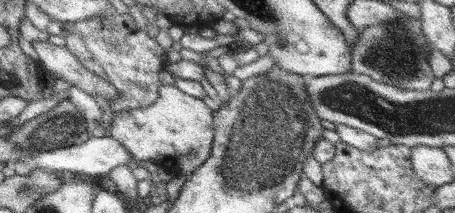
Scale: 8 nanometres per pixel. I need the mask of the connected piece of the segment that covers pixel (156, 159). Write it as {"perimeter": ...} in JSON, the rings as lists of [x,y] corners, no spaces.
{"perimeter":[[[162,85],[159,88],[158,98],[152,104],[146,105],[144,108],[115,113],[109,126],[108,135],[118,140],[126,152],[132,156],[132,167],[137,167],[137,162],[150,160],[158,167],[165,168],[166,172],[172,176],[171,180],[178,176],[190,178],[194,170],[198,170],[202,166],[212,151],[215,135],[213,118],[214,111],[202,99],[190,96],[178,90],[174,85]]]}

